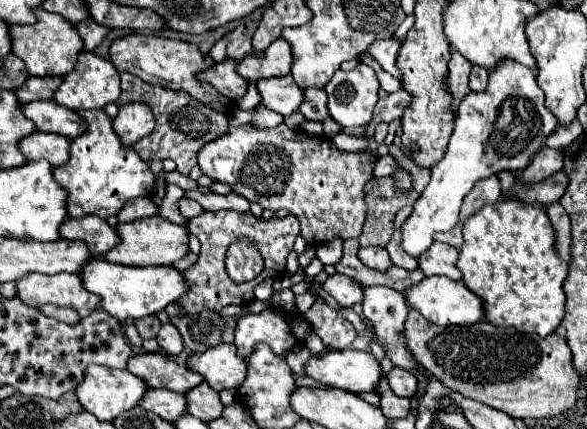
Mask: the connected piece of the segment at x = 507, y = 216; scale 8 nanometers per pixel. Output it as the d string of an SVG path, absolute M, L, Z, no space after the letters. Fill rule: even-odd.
M498 199L494 205L486 205L482 209L478 209L478 213L474 213L472 217L468 217L464 221L464 245L460 247L460 257L458 257L456 267L462 271L462 283L482 299L482 303L484 303L484 321L488 321L490 325L494 325L494 327L512 327L520 333L536 333L540 337L546 337L546 335L554 333L554 329L562 323L564 301L566 301L562 285L568 277L568 265L554 251L554 229L550 225L550 219L548 219L546 209L542 205L526 205L522 201L502 201L502 199Z

